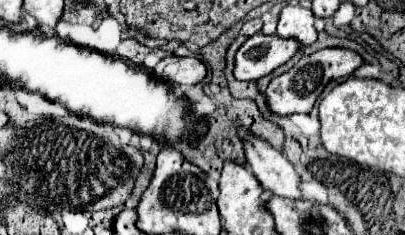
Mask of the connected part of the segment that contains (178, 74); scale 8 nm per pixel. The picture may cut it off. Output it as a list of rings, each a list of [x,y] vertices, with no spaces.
[[[167,56],[153,68],[153,74],[169,84],[199,84],[205,78],[207,68],[199,58]]]

